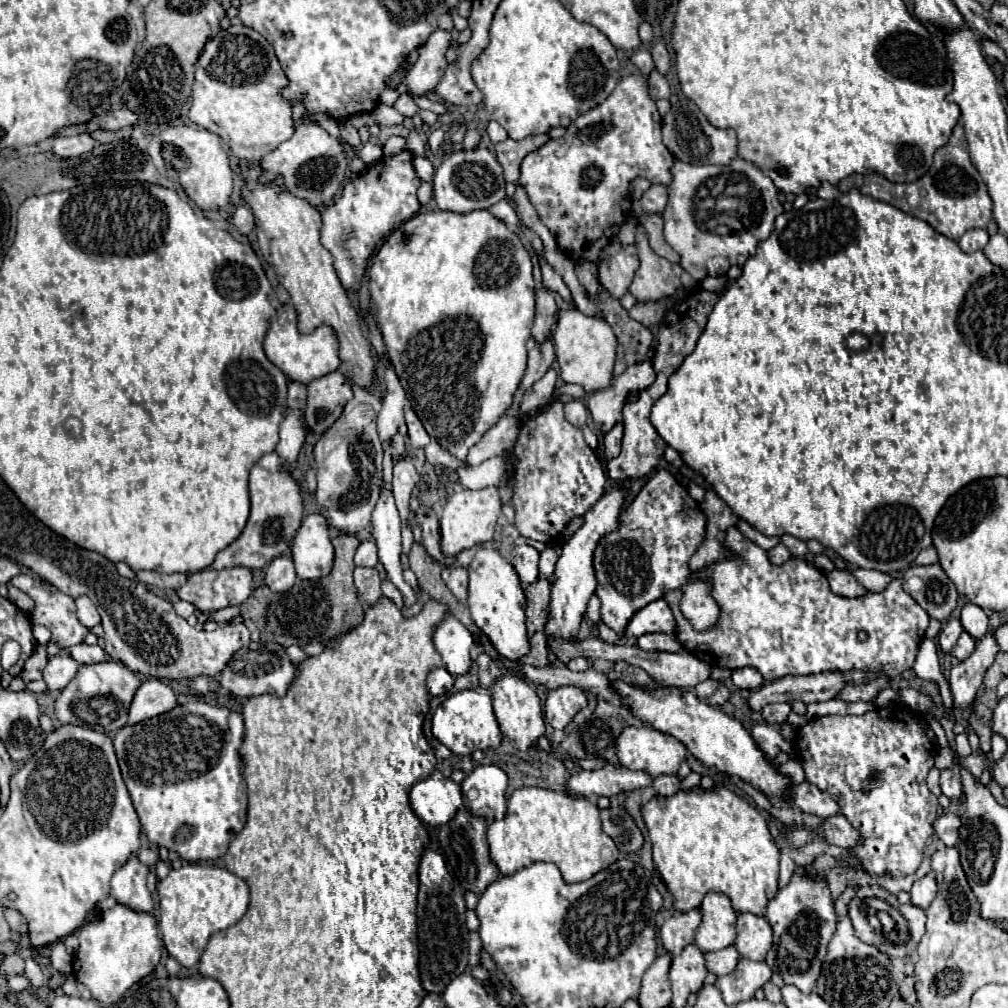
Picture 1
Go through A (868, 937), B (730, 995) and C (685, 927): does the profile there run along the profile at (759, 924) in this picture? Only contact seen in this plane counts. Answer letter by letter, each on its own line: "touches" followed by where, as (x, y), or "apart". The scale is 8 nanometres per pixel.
A: apart
B: touches (752, 959)
C: apart

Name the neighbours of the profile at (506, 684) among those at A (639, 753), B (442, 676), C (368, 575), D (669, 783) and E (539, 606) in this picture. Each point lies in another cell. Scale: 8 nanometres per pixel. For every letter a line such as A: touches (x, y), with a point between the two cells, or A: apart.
A: apart
B: apart
C: apart
D: apart
E: apart

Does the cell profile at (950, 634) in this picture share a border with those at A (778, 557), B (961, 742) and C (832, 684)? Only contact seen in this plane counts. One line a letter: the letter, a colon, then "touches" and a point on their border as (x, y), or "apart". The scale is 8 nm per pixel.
A: apart
B: apart
C: apart

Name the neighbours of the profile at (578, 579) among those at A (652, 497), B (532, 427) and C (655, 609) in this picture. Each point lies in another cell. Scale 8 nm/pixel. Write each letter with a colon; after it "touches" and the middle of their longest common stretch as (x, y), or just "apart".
A: touches (596, 548)
B: touches (594, 504)
C: apart

